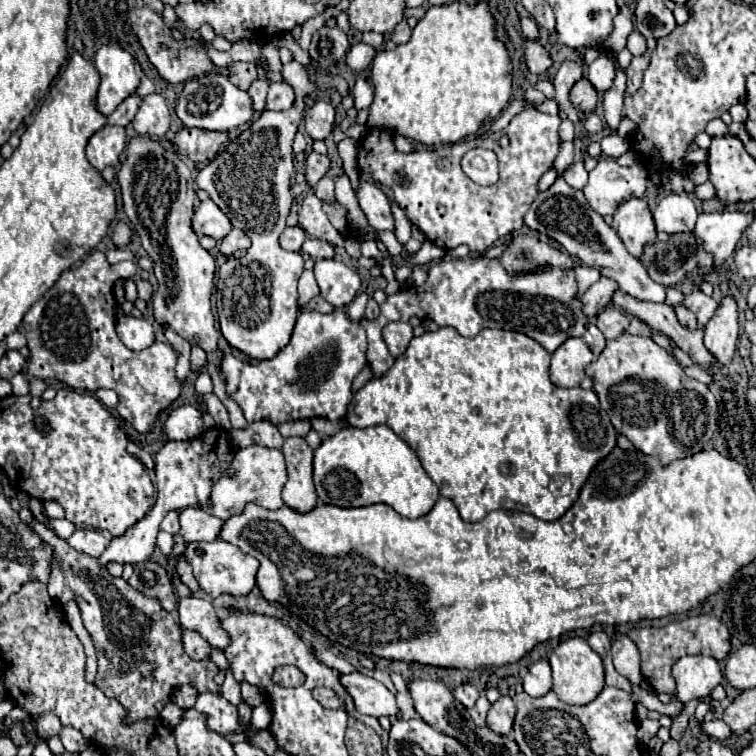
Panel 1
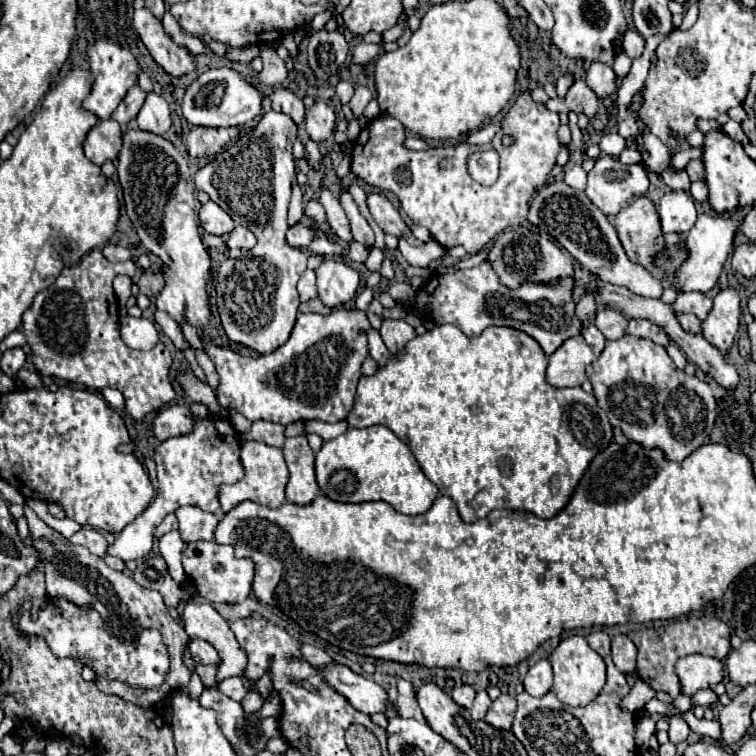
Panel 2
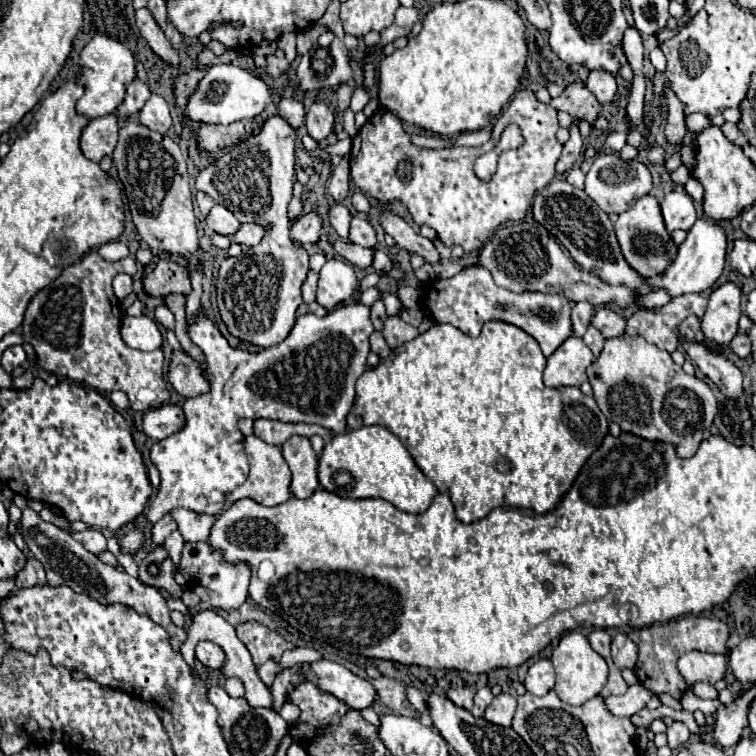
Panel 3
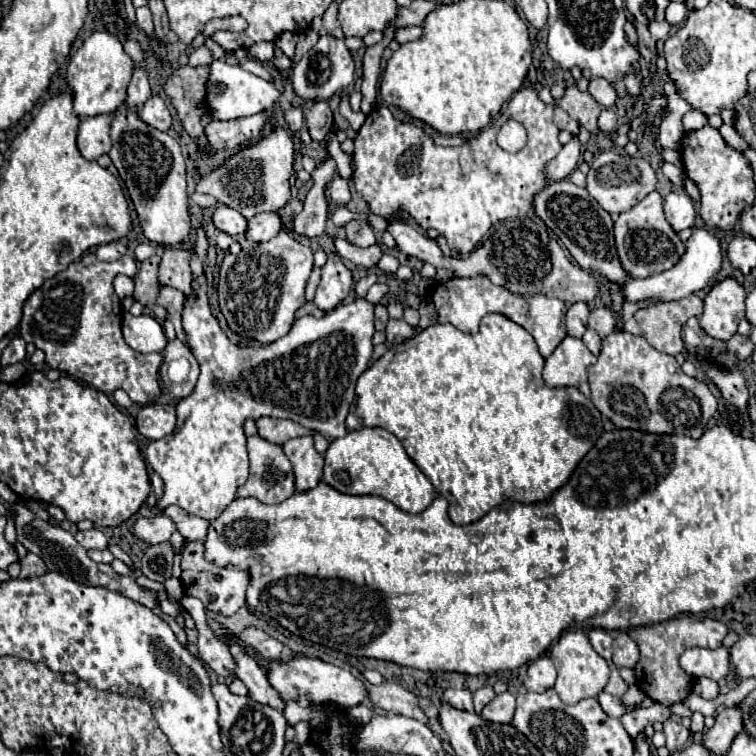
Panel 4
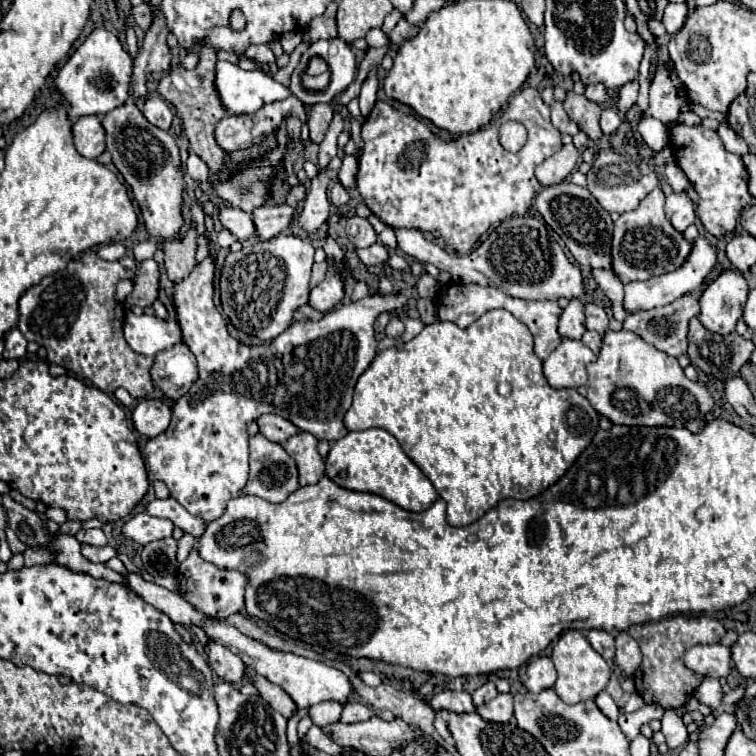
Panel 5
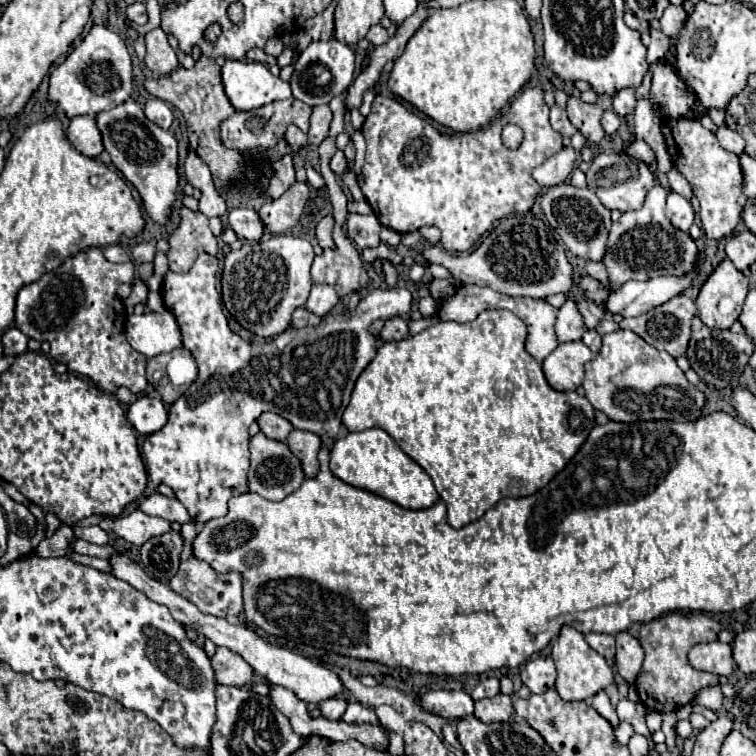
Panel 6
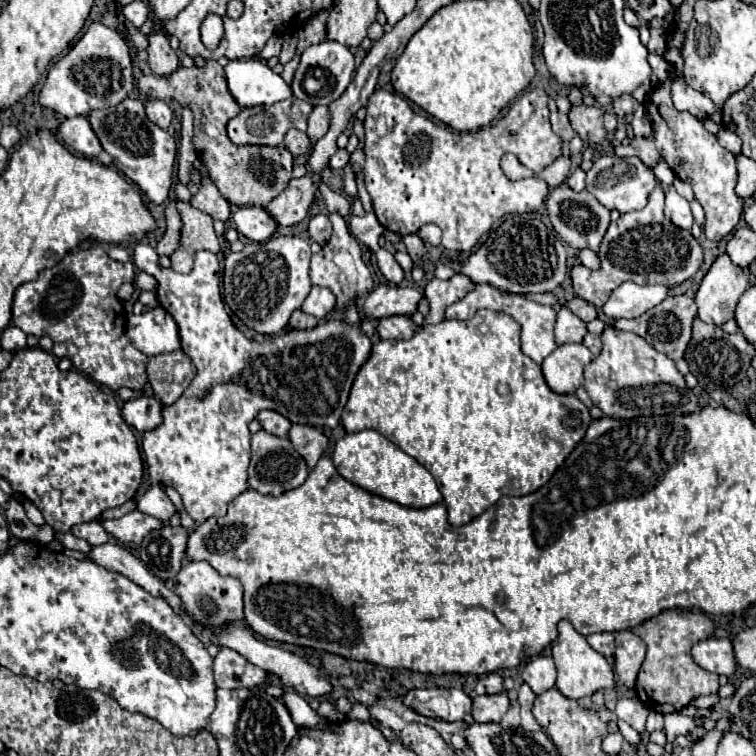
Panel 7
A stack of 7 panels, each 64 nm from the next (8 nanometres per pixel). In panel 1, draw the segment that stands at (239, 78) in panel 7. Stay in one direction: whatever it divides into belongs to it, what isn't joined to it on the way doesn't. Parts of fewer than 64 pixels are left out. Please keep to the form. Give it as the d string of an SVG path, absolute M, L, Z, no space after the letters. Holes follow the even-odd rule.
M210 72L186 82L176 106L176 114L182 120L182 124L188 128L204 128L204 130L220 130L220 132L232 132L244 128L254 118L250 94L234 86L230 78L222 72Z

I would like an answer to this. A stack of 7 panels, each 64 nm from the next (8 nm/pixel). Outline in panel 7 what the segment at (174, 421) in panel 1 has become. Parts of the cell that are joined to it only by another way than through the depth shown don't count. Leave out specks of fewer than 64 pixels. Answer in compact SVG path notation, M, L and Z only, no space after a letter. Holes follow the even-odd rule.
M148 396L132 398L132 400L124 402L122 416L128 426L136 428L138 432L146 432L160 424L162 404L158 402L158 398L148 398Z

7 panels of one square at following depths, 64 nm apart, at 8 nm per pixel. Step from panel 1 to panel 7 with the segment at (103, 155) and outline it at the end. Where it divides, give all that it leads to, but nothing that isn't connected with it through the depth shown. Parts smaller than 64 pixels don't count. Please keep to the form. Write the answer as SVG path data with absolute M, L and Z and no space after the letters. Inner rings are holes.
M76 116L76 118L66 118L64 122L60 122L58 130L56 130L60 142L82 156L88 158L96 158L102 152L102 146L96 138L96 134L90 128L90 122L86 116Z

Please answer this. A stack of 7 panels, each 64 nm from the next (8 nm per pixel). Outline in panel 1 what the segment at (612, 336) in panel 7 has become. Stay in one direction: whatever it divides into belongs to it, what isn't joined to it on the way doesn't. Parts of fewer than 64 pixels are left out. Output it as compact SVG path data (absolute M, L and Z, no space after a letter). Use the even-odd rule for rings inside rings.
M624 332L616 340L608 340L598 360L586 368L586 374L588 378L592 378L594 392L600 400L600 408L608 412L616 432L624 434L640 452L656 454L664 466L704 450L716 430L718 404L710 388L698 380L688 380L678 362L652 338L632 336Z

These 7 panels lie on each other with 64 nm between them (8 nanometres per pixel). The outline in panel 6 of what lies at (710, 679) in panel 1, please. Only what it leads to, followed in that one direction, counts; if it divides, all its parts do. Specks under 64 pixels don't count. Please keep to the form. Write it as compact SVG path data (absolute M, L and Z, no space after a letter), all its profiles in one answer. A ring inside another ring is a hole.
M706 642L696 644L688 652L688 660L696 670L712 672L716 676L730 676L734 672L734 660L732 660L732 648L724 642Z

